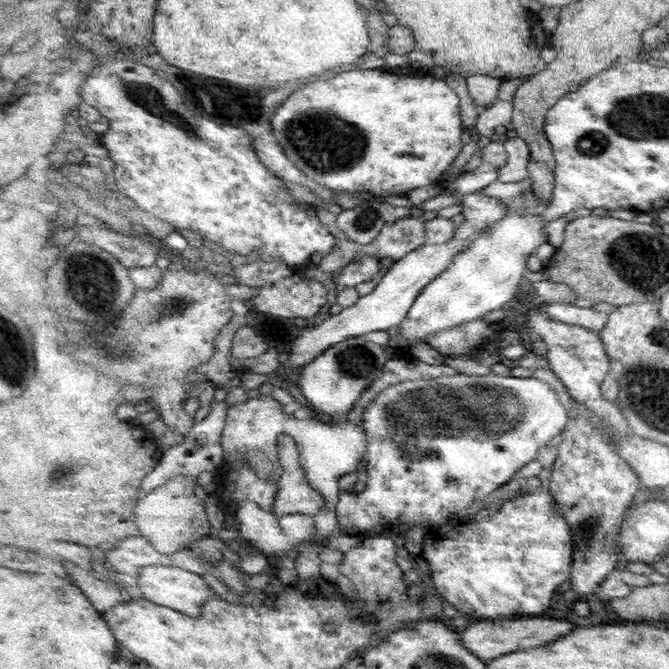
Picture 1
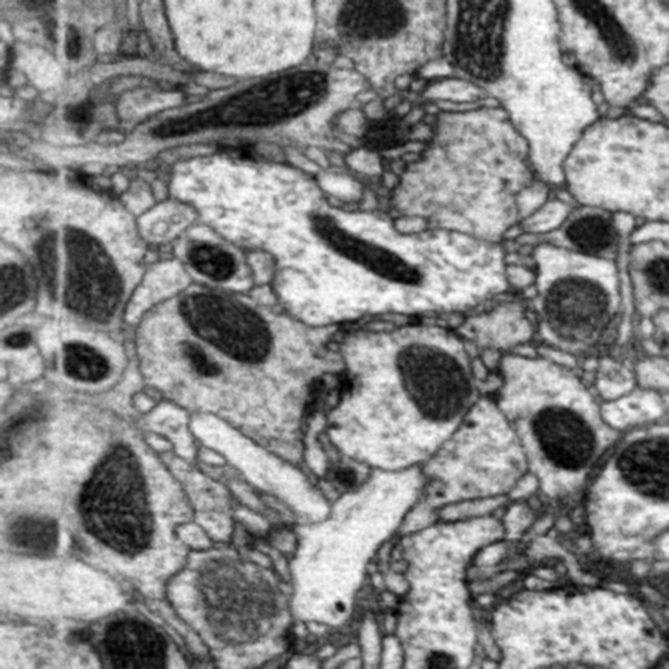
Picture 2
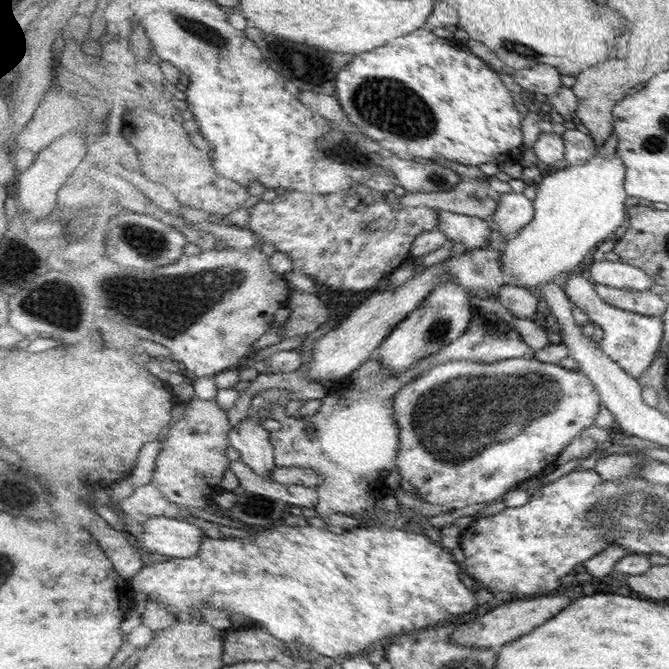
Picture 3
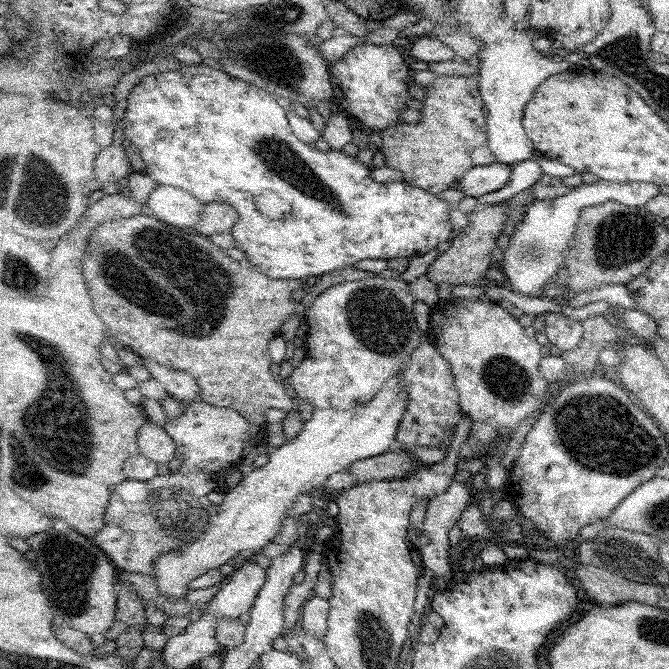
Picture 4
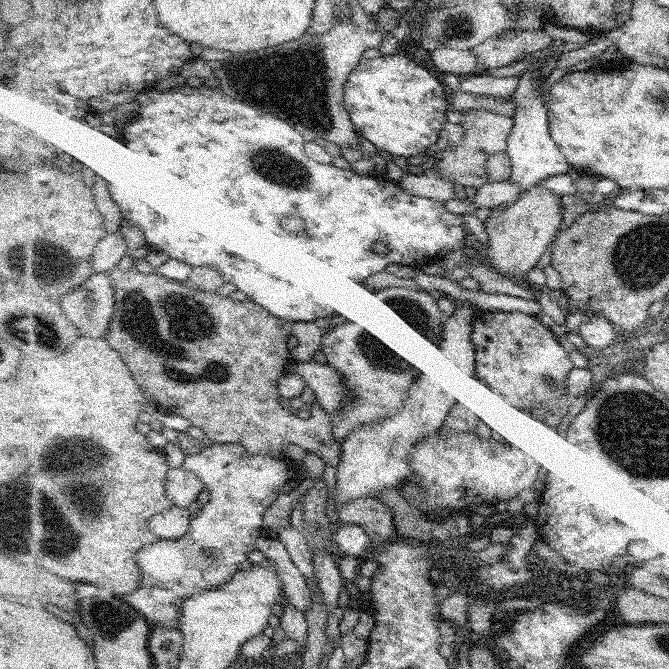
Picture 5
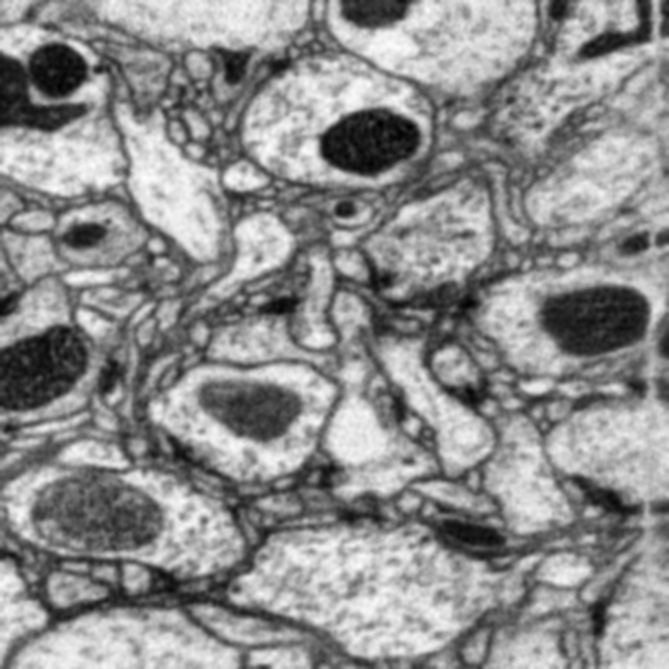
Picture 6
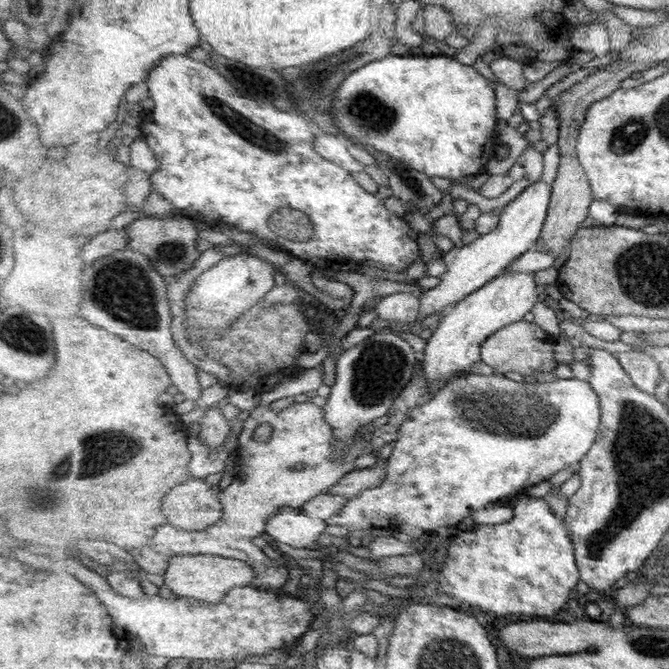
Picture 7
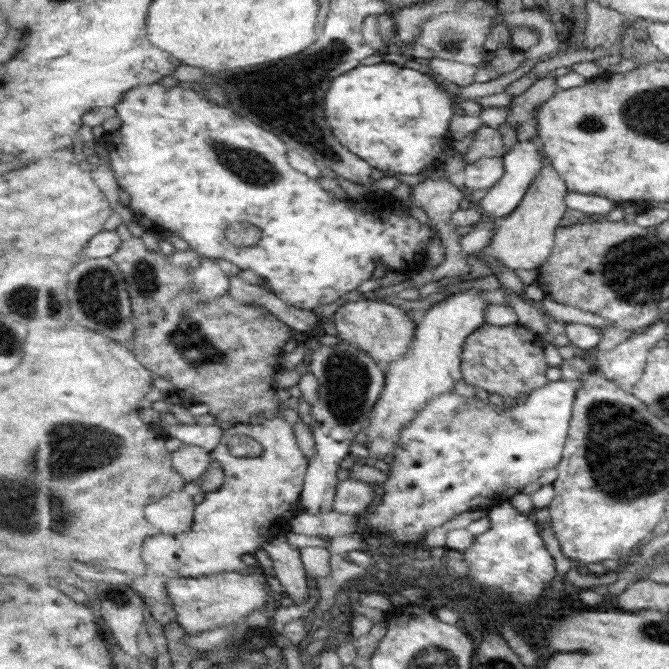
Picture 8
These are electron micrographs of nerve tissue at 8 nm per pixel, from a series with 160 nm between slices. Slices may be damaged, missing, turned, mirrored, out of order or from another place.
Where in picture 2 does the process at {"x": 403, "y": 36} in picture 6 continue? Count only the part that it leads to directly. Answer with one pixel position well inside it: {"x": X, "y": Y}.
{"x": 237, "y": 11}

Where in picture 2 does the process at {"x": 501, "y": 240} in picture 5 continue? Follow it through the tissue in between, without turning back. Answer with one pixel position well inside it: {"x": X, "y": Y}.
{"x": 504, "y": 328}

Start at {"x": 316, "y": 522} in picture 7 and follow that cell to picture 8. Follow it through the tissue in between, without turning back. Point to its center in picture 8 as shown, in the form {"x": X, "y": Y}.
{"x": 288, "y": 565}

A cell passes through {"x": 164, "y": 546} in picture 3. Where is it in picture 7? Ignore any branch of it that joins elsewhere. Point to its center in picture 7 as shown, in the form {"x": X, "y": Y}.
{"x": 212, "y": 578}

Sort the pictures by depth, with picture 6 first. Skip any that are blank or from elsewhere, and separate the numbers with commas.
6, 3, 1, 7, 8, 5, 4, 2

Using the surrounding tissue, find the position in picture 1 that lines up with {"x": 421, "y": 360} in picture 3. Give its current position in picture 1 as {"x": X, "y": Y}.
{"x": 365, "y": 378}

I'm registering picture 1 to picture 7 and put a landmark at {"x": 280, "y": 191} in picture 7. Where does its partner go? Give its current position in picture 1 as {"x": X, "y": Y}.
{"x": 240, "y": 209}

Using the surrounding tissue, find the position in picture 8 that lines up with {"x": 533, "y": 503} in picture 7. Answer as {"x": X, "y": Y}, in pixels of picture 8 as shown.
{"x": 513, "y": 507}

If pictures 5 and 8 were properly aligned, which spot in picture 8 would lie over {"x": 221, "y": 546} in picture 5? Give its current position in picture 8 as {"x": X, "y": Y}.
{"x": 228, "y": 536}

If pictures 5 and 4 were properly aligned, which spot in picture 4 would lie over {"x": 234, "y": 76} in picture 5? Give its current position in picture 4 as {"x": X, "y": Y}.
{"x": 216, "y": 42}

